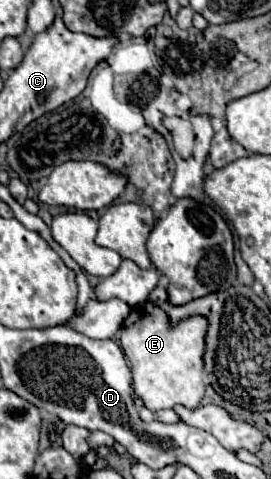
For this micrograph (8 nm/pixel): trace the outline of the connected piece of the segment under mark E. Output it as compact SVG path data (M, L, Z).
M150 302L134 306L126 322L122 322L122 350L130 360L130 368L134 374L134 396L138 396L144 406L152 412L174 408L182 404L186 408L198 408L204 398L204 336L208 322L202 316L192 316L178 326L170 328L168 316L154 308Z

